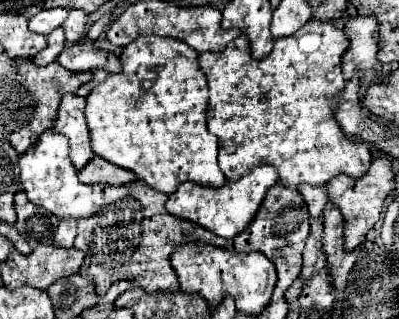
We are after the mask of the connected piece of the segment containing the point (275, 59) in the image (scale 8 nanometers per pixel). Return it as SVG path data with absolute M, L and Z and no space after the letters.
M310 19L294 35L274 39L274 49L264 59L254 59L250 55L250 41L244 33L220 53L200 53L200 69L210 87L208 131L218 137L218 161L228 179L238 179L262 163L274 165L282 181L288 185L324 185L338 173L346 173L354 179L366 175L370 167L368 145L344 135L332 111L332 101L344 87L340 59L346 45L346 35L336 29L332 21Z

